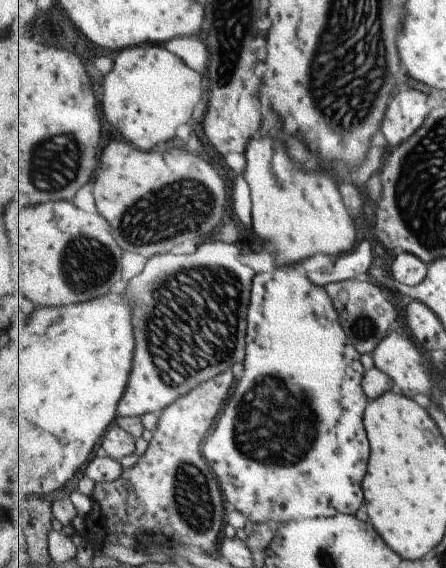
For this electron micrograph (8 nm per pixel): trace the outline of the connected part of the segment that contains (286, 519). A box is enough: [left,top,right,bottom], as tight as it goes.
[204,267,371,527]

